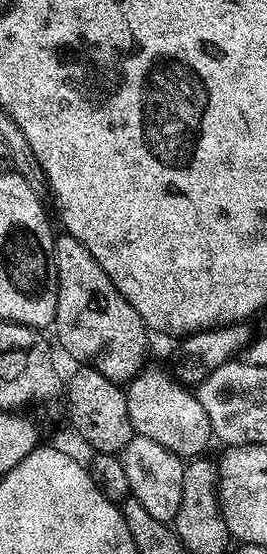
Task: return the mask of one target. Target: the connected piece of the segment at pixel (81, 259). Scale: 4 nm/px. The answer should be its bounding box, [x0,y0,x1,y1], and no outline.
[52,232,150,383]

